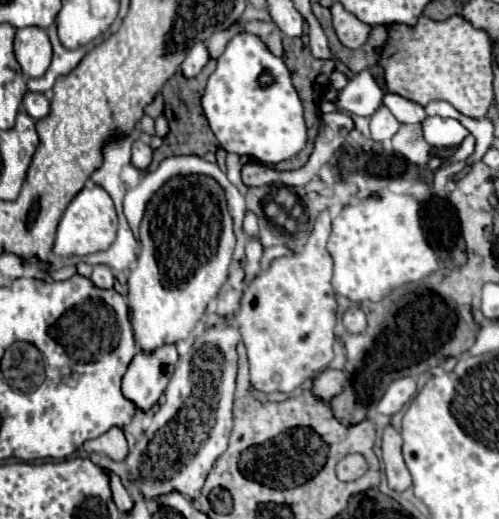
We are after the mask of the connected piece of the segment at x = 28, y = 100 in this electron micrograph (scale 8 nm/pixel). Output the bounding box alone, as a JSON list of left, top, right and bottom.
[23,91,49,119]

